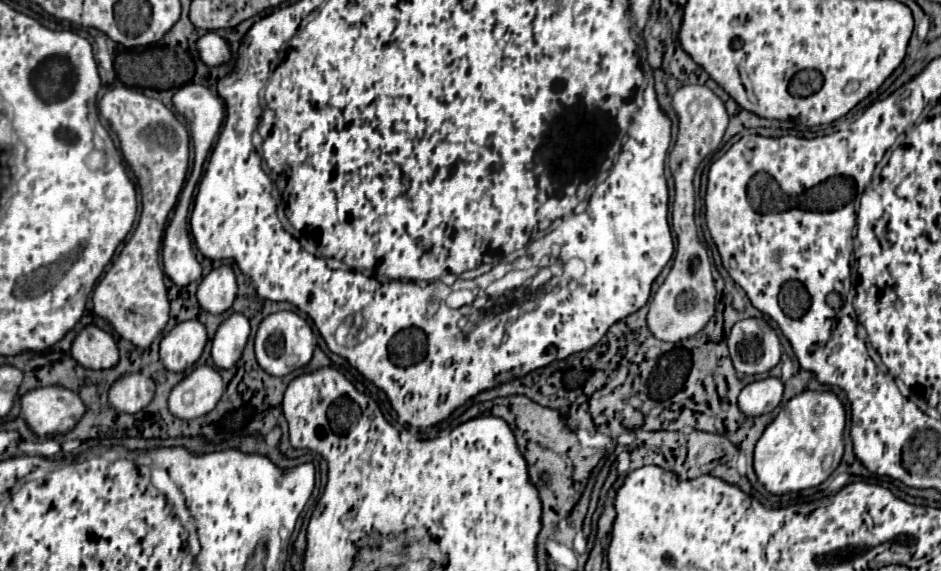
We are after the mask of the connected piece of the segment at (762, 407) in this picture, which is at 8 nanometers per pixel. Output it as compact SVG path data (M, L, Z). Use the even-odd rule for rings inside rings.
M768 376L762 380L750 382L742 388L738 396L738 406L746 416L758 416L774 410L782 402L784 382L780 378Z

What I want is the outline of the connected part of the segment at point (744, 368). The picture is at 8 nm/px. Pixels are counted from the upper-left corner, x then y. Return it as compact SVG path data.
M746 318L732 326L728 350L736 372L762 374L780 362L780 340L764 318Z

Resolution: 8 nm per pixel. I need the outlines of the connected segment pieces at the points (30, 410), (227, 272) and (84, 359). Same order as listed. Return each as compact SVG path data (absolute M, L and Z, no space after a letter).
M60 384L40 386L26 392L20 396L20 406L24 420L40 438L72 430L86 412L82 398Z
M228 264L212 268L198 284L196 298L210 314L222 314L236 298L236 276Z
M88 324L72 342L72 356L84 368L112 368L118 364L118 346L110 332Z

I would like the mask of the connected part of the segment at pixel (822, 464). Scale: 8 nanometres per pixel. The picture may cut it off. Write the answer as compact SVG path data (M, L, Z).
M804 390L796 394L782 406L780 414L766 426L756 444L754 470L758 480L772 494L798 492L822 484L842 460L844 424L846 410L834 392Z

